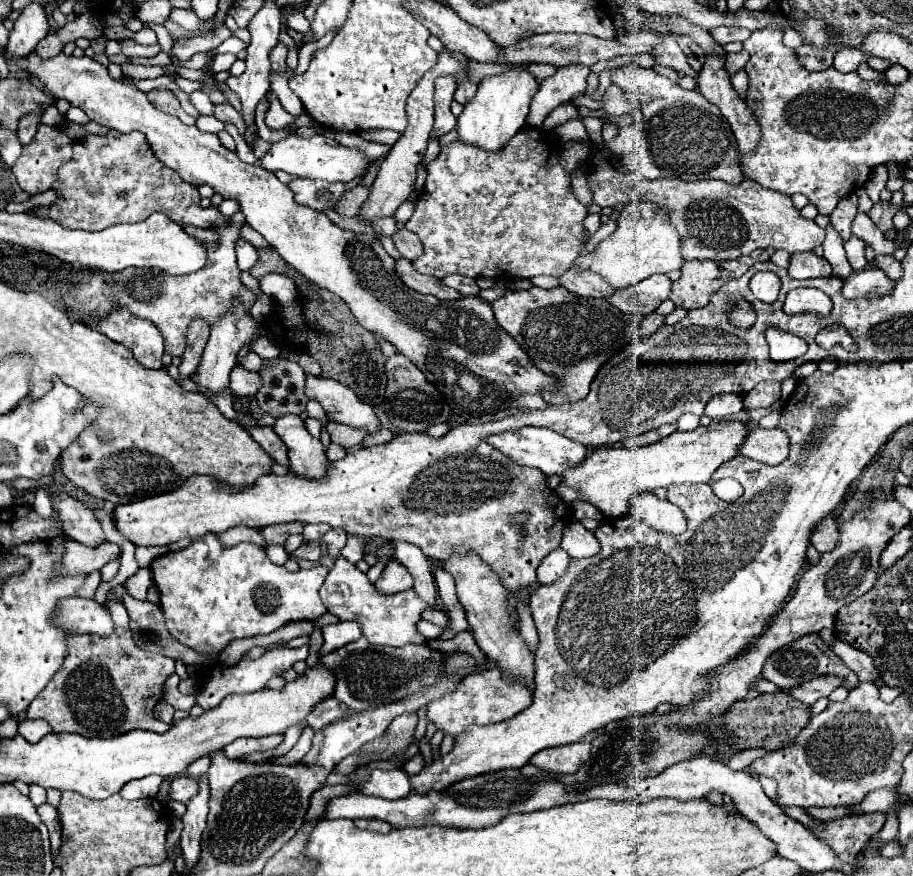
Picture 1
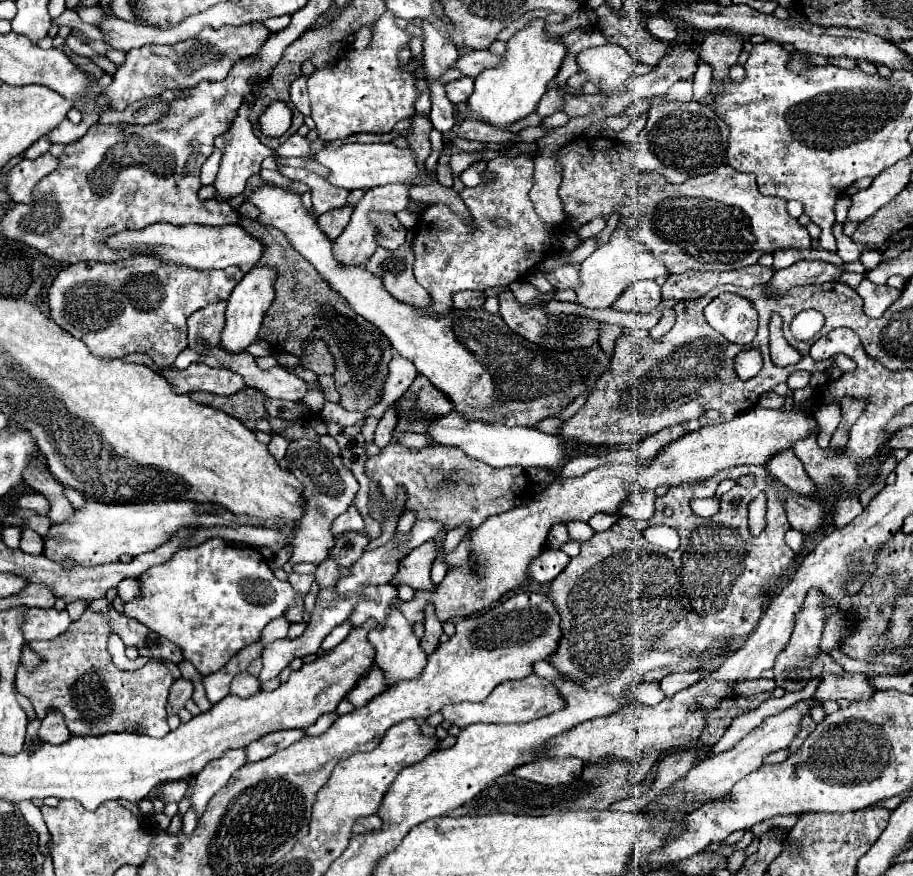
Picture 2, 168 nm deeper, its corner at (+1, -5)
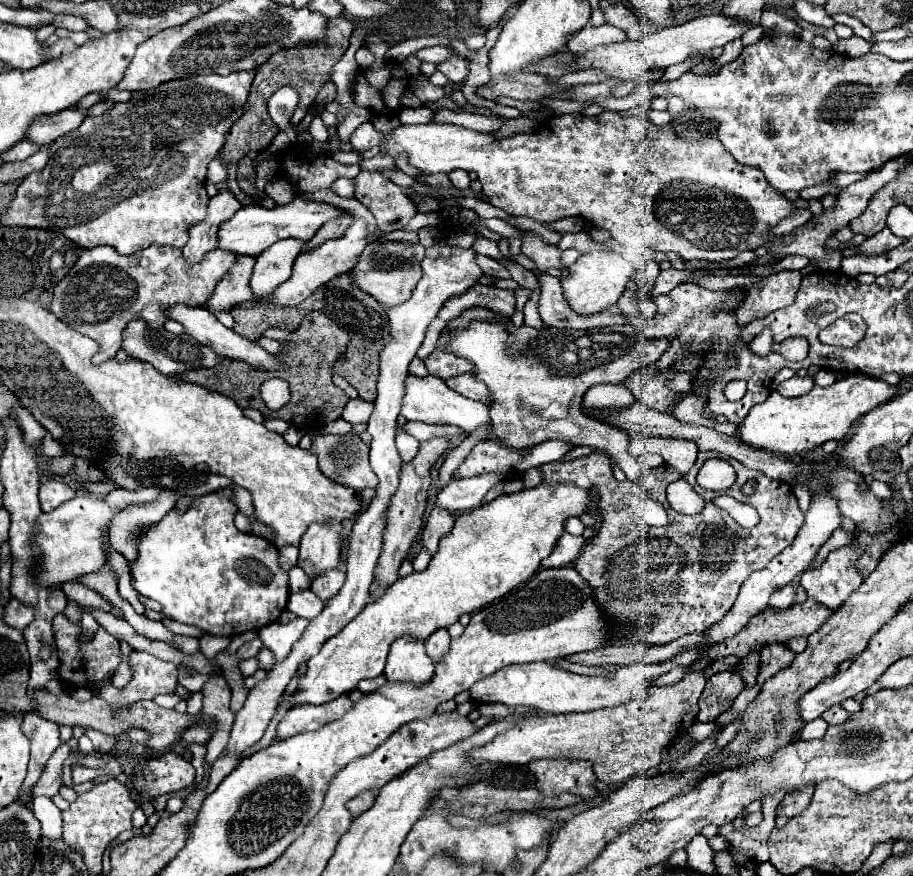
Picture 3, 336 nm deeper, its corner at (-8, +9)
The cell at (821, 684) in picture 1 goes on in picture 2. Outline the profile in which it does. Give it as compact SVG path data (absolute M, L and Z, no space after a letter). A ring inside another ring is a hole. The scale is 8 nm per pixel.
M824 673L824 679L820 681L814 699L818 701L826 701L826 699L868 701L874 693L876 689L868 683L868 677L862 673L844 673L844 675Z

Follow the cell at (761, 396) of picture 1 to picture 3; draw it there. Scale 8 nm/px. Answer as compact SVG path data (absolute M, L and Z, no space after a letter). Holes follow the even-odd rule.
M807 375L807 377L791 377L789 381L785 381L785 383L781 383L779 387L777 387L777 391L781 393L781 395L785 395L785 397L799 397L799 395L805 395L805 393L809 393L811 389L813 389L813 379Z

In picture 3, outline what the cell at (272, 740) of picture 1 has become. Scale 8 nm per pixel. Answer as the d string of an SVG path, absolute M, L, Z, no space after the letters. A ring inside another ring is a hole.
M347 695L339 697L337 701L329 701L325 705L297 705L297 709L287 711L283 721L277 725L277 739L287 739L297 733L317 731L323 725L331 723L333 719L341 719L349 709L351 701Z

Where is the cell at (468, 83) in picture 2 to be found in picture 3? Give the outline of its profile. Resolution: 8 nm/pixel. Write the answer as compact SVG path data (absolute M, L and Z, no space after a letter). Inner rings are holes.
M451 57L449 61L445 63L439 63L437 69L447 75L447 79L451 83L463 83L469 75L469 61L467 59L461 59L461 57Z

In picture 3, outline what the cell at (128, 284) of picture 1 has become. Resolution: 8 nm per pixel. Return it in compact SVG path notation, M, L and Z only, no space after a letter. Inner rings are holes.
M109 245L85 249L71 271L55 285L53 291L53 303L51 313L55 313L63 323L71 325L75 331L95 339L101 345L101 351L95 355L93 363L103 363L117 355L123 341L123 329L133 319L143 319L147 327L163 329L165 321L169 321L167 313L171 305L189 305L189 307L201 307L211 297L215 285L227 275L227 271L237 263L237 255L225 253L221 249L213 249L205 253L205 257L199 263L185 261L181 249L167 247L167 245L149 245L147 249L133 253L133 255L119 255Z

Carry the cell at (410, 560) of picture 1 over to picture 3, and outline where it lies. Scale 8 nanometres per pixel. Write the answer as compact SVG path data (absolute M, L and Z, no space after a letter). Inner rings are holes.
M437 629L427 641L425 641L425 647L427 647L427 653L433 661L439 661L447 651L449 651L449 633L447 629Z

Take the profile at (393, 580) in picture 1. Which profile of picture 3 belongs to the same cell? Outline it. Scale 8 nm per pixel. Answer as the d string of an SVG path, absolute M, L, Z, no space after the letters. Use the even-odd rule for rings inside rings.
M433 509L425 521L425 527L421 531L421 545L431 553L435 555L437 553L437 547L439 547L439 541L441 537L449 535L449 531L453 529L453 515L445 509Z

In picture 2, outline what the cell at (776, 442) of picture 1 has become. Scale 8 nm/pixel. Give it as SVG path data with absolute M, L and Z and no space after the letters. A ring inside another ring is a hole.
M782 451L780 455L772 457L766 467L774 473L774 477L778 477L794 493L804 497L812 497L816 493L816 485L804 471L800 459L796 459L794 451Z

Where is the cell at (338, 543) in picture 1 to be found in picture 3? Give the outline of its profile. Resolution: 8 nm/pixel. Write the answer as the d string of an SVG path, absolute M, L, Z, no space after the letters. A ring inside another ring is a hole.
M329 569L329 571L325 571L325 573L315 577L315 581L311 583L311 591L325 601L325 599L337 595L337 591L343 585L343 581L345 581L345 571Z

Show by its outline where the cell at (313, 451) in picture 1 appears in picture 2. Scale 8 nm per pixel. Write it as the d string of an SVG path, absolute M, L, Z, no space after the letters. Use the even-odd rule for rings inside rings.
M316 443L316 447L292 447L294 451L288 451L286 459L288 463L288 471L292 471L300 483L304 485L304 493L306 493L306 515L300 519L298 529L294 531L294 539L292 539L292 557L290 563L322 563L324 559L328 559L330 549L334 547L334 535L330 533L330 527L334 523L334 519L338 515L342 515L354 501L356 493L358 493L358 481L352 475L350 469L344 467L342 457L330 453L328 449L320 447Z

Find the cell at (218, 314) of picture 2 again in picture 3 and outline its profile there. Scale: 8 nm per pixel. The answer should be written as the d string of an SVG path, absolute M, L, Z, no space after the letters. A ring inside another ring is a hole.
M239 257L235 267L215 287L213 297L209 297L205 303L205 309L211 313L229 313L235 305L253 299L253 293L249 293L249 277L253 265L253 257Z

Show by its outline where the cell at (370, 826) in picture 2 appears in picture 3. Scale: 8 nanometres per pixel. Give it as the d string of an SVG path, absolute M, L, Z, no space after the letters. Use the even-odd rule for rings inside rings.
M365 791L365 793L361 793L361 795L357 795L355 799L351 799L349 803L347 803L347 809L357 817L359 813L365 813L365 811L369 811L369 807L373 807L373 801L375 801L375 793L371 793L371 791Z

